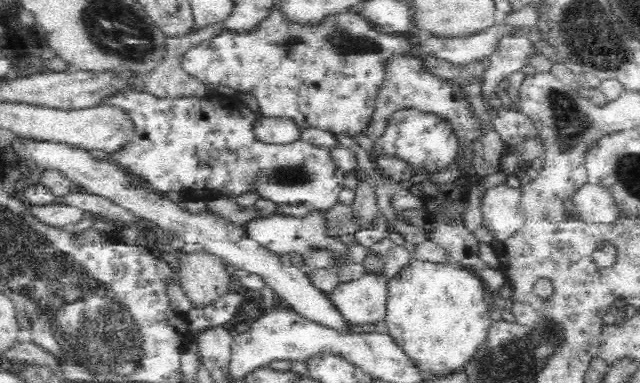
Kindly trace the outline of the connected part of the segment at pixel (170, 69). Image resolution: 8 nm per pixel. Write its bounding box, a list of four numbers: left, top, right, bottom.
[136,21,225,98]

